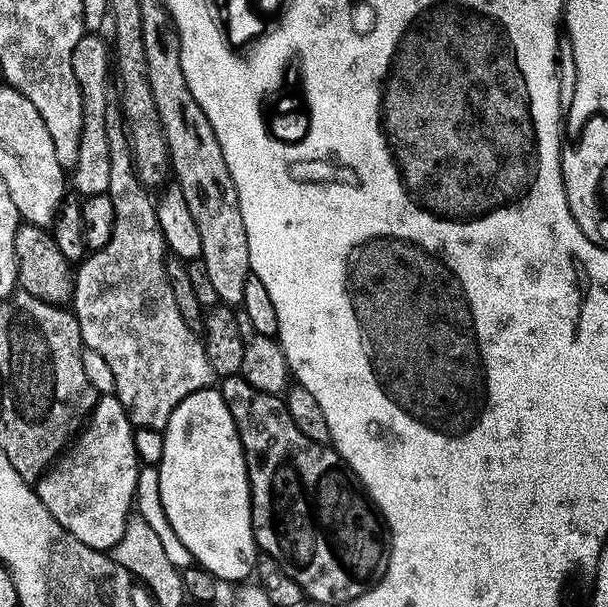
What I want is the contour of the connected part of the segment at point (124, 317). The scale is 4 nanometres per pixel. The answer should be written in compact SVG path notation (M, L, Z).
M117 105L107 109L107 153L111 153L111 181L107 193L111 197L111 205L115 205L115 229L111 233L111 241L107 241L103 249L82 259L76 268L71 310L79 321L82 344L101 354L107 360L111 373L115 373L114 392L134 428L146 427L164 432L179 401L191 393L214 386L213 366L211 361L207 361L205 344L198 332L192 331L187 321L183 321L175 306L175 296L171 294L165 272L167 248L159 229L157 205L150 190L139 181L133 164L129 132Z

